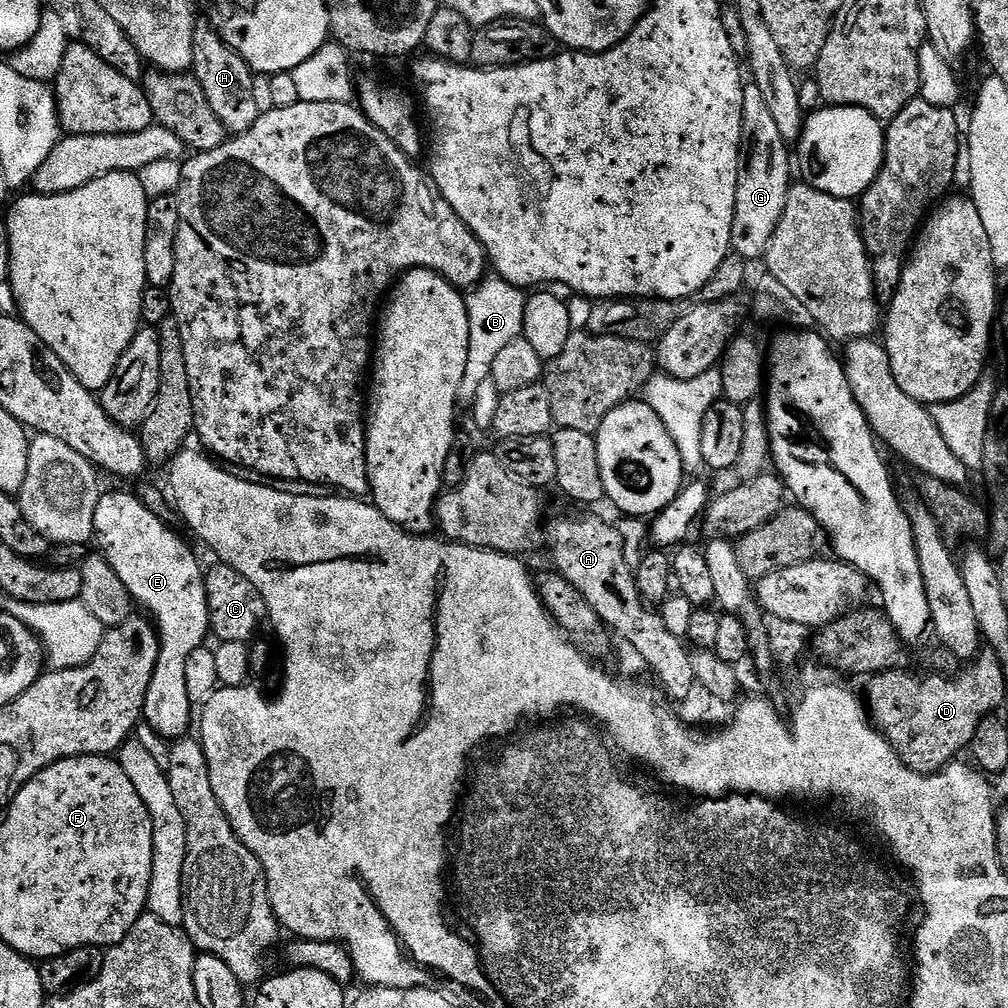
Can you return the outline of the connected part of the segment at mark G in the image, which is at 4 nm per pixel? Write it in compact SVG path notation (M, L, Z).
M749 83L744 90L744 101L742 102L742 122L744 123L744 140L752 149L747 149L746 163L743 165L738 190L736 191L736 209L734 210L734 226L732 227L732 248L735 255L744 257L745 261L759 261L764 251L770 246L770 240L774 238L774 232L778 230L778 224L782 218L782 212L786 210L786 198L788 191L794 183L794 160L788 157L789 141L782 138L778 126L774 123L774 117L762 98L762 90L758 86Z

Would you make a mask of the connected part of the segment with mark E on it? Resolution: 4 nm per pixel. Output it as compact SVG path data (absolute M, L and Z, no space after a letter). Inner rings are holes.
M108 492L101 495L98 510L94 514L94 540L100 543L99 551L114 566L114 574L122 578L122 586L132 596L137 605L145 608L143 611L154 621L156 631L160 634L160 649L158 662L154 666L154 674L150 678L150 690L146 690L143 723L149 724L160 736L165 736L168 742L175 742L189 735L188 727L193 727L194 706L190 702L190 694L186 694L186 662L194 650L205 647L209 639L208 599L204 585L205 569L200 568L192 548L180 536L175 536L168 529L169 525L148 509L139 498L128 492Z

